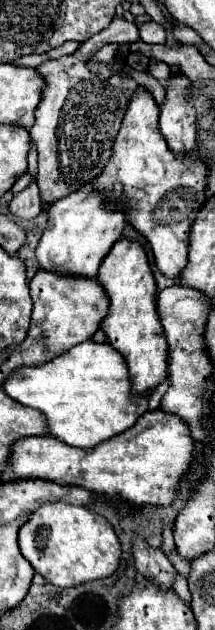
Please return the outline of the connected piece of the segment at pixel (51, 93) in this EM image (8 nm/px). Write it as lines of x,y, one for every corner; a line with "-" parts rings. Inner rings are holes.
114,16
108,28
90,36
90,40
82,42
74,54
62,56
58,60
48,60
36,68
46,80
46,86
42,92
42,102
36,108
36,122
30,128
30,136
38,150
36,184
40,188
40,200
44,204
52,204
80,190
86,182
96,178
110,160
112,144
116,132
120,130
128,100
118,84
102,82
88,68
88,60
104,44
136,42
138,38
140,34
134,22
128,22
122,16
-
68,92
70,92
68,112
62,112
68,100

